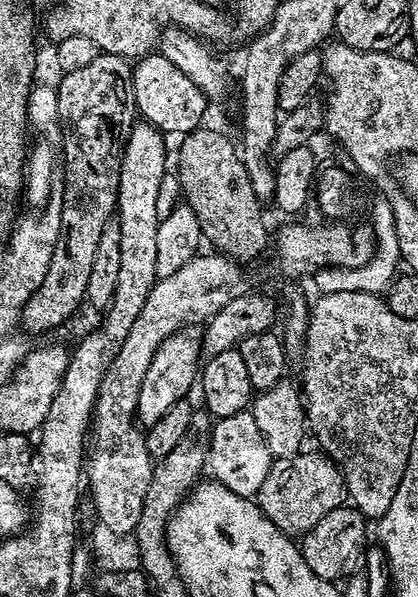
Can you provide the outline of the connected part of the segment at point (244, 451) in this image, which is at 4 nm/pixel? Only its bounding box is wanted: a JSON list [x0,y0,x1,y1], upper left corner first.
[207,409,274,497]

